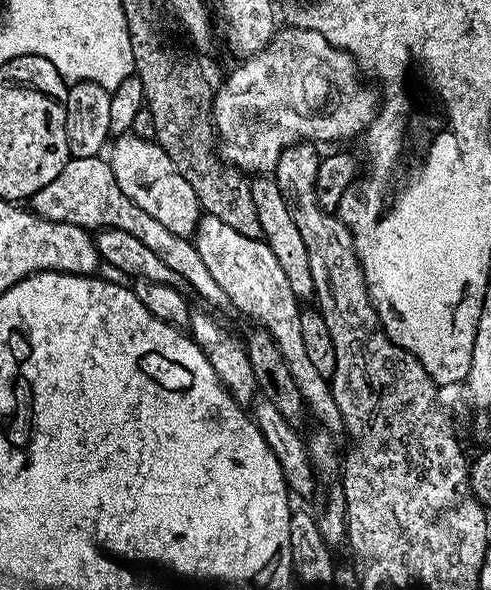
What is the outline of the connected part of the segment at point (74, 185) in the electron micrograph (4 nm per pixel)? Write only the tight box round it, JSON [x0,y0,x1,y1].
[30,156,228,309]

